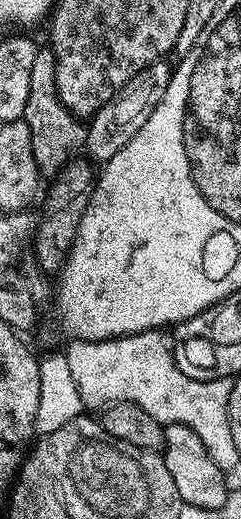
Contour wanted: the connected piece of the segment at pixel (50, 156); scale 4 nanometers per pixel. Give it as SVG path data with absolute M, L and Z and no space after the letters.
M39 47L36 62L32 62L32 83L28 86L28 106L24 117L32 134L32 154L36 158L39 177L54 178L85 149L87 125L64 107L56 90L54 49Z

